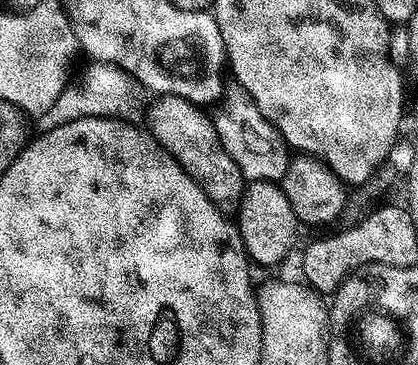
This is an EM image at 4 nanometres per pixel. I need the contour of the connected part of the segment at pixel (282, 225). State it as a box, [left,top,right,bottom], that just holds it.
[237,182,297,267]

